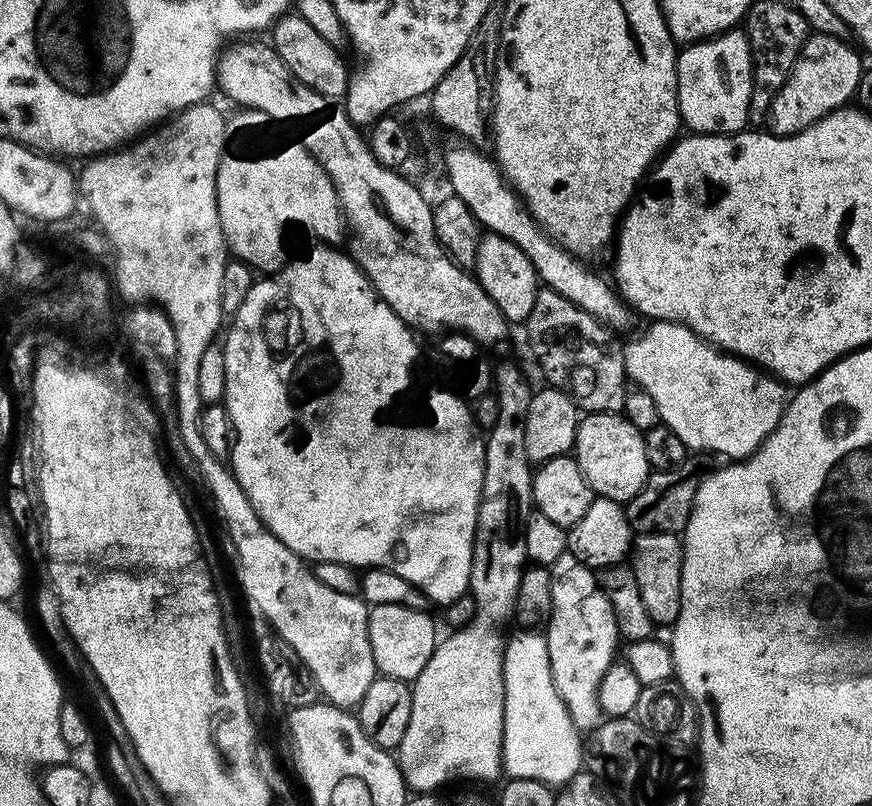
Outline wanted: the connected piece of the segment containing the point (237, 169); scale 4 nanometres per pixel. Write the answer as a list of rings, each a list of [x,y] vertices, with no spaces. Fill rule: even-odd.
[[[252,132],[225,151],[216,179],[216,197],[224,238],[232,246],[249,244],[252,248],[280,248],[286,240],[288,224],[305,228],[310,235],[320,239],[317,241],[328,246],[339,245],[339,240],[346,236],[346,221],[340,199],[326,170],[304,149],[303,144],[275,140],[268,132]]]

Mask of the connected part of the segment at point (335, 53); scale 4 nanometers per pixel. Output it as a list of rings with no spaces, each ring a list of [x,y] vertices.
[[[285,14],[272,25],[270,29],[270,47],[276,52],[278,58],[294,74],[298,82],[302,82],[310,90],[329,98],[343,97],[348,91],[349,69],[344,69],[344,60],[341,53],[318,30],[313,30],[310,22],[298,14]]]

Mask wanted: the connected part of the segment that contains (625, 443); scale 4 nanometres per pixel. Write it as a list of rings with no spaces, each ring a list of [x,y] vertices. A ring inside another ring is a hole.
[[[593,412],[585,415],[576,426],[574,459],[582,470],[586,482],[597,497],[627,502],[642,490],[650,475],[644,432],[640,431],[624,414]]]

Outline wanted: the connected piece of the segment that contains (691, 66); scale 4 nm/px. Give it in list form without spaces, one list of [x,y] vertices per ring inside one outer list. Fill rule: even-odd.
[[[684,50],[676,58],[676,101],[680,107],[680,119],[685,129],[701,136],[727,136],[743,132],[749,127],[748,107],[752,93],[753,58],[742,58],[738,62],[718,62],[715,58],[692,60],[691,51]]]

